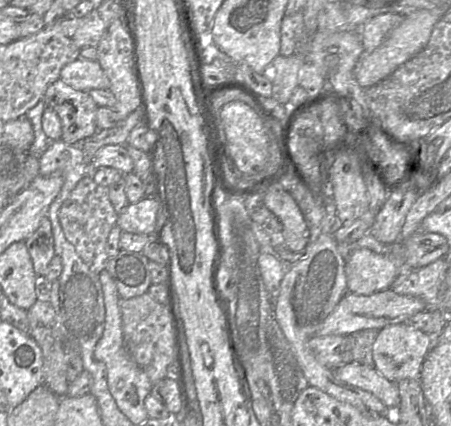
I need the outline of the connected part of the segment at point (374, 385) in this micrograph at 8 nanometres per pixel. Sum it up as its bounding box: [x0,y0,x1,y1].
[333,362,399,410]

